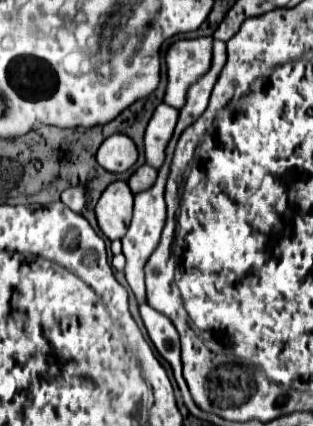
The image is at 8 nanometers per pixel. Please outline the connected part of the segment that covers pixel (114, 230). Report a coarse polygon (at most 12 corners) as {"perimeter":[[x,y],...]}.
{"perimeter":[[111,182],[95,206],[101,232],[121,238],[131,222],[133,192]]}

